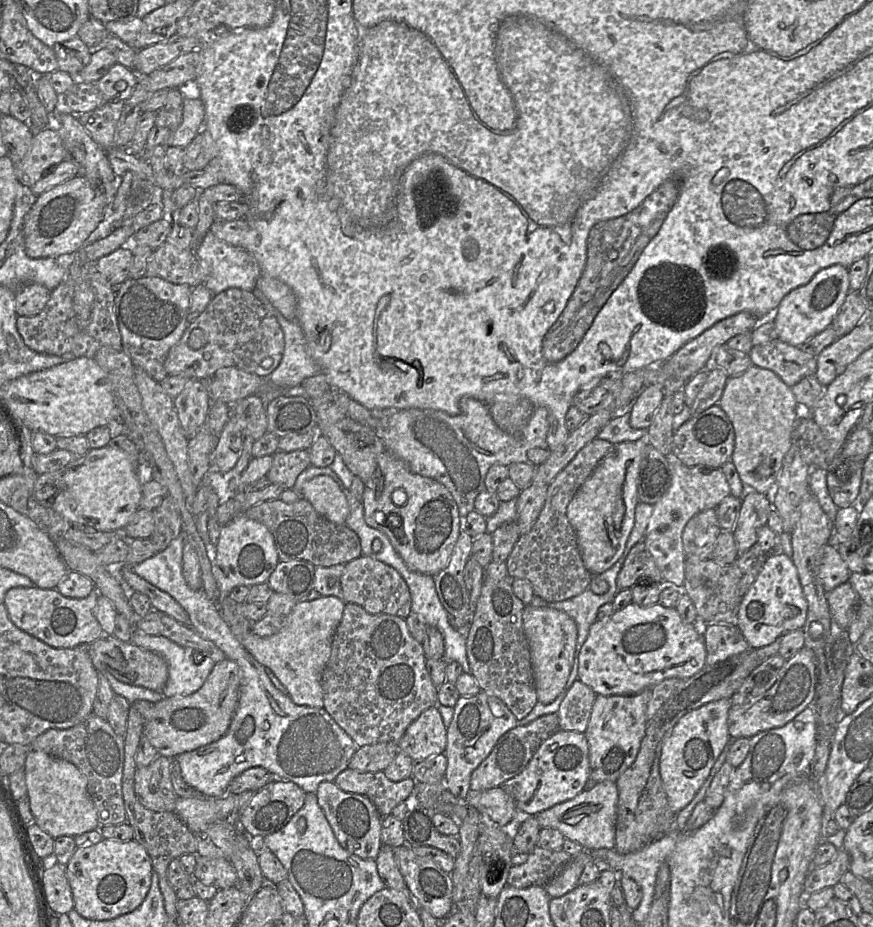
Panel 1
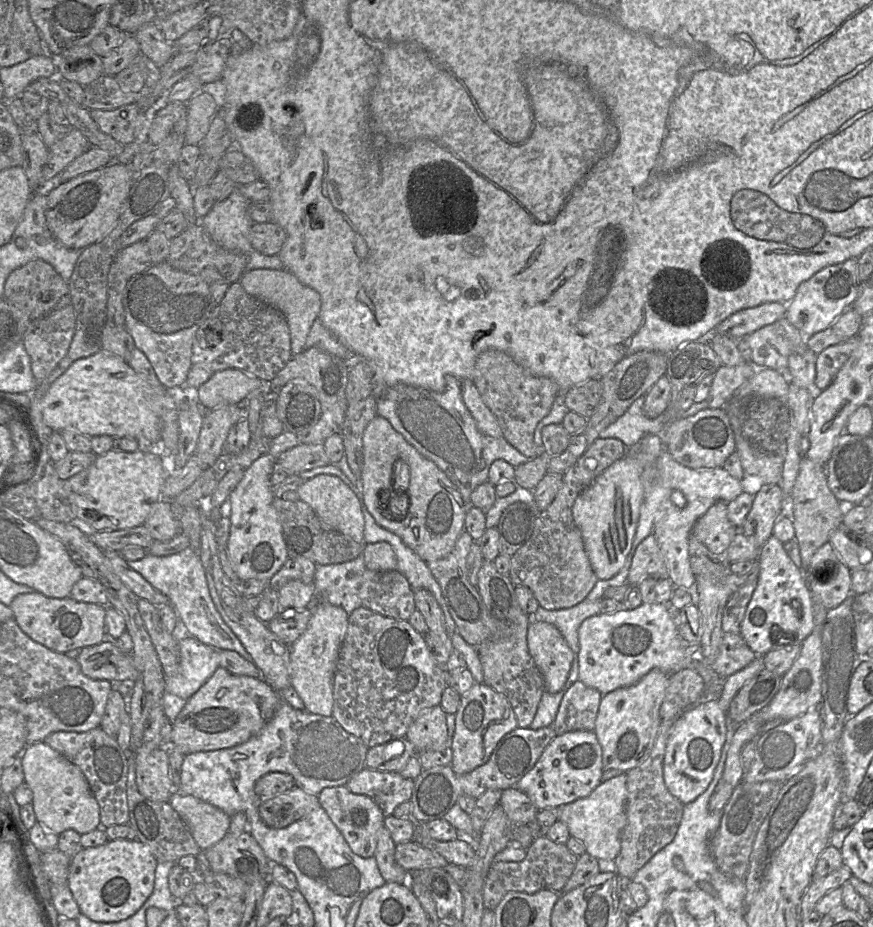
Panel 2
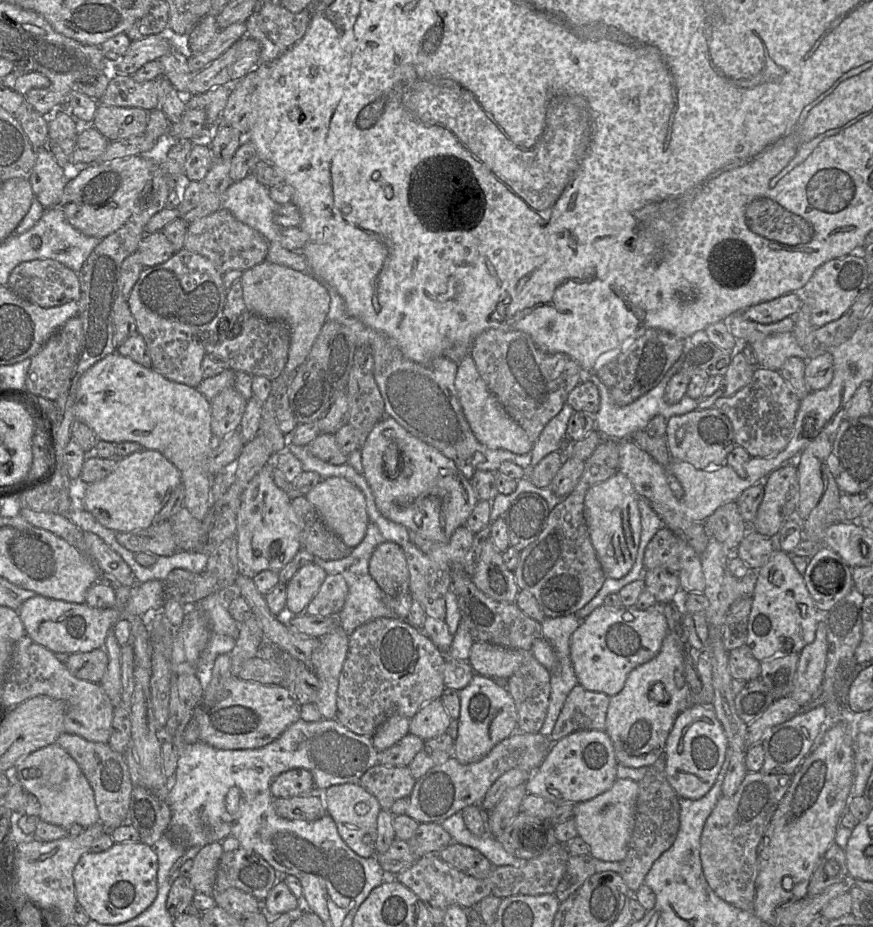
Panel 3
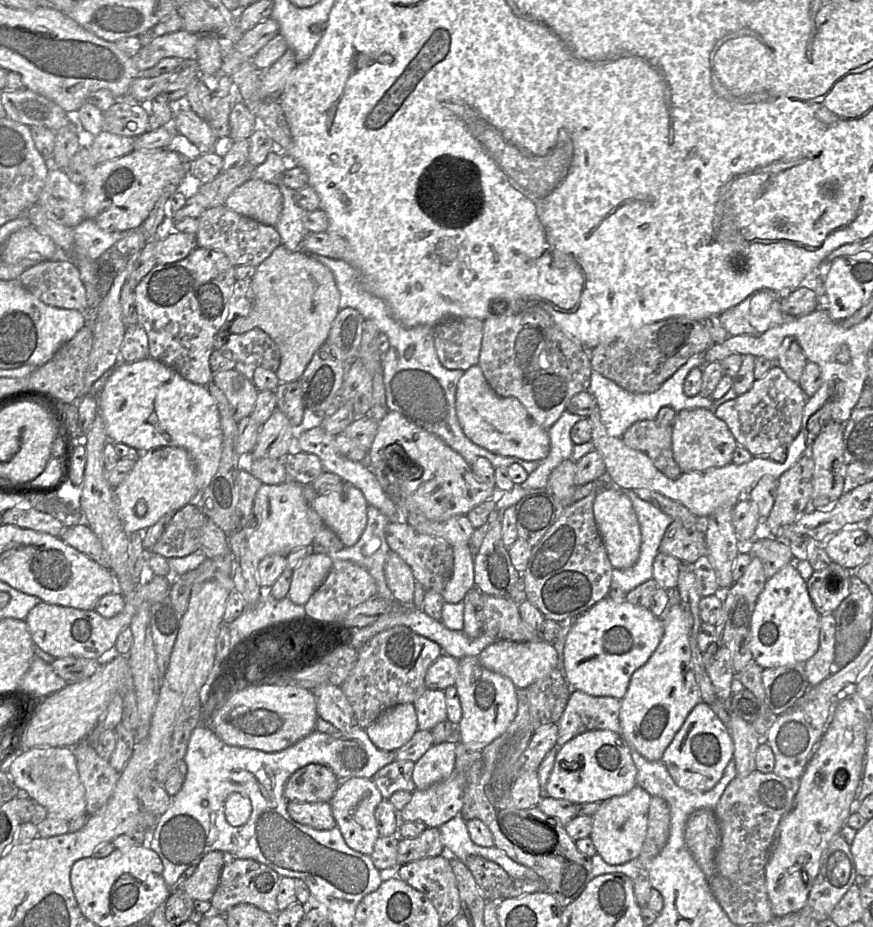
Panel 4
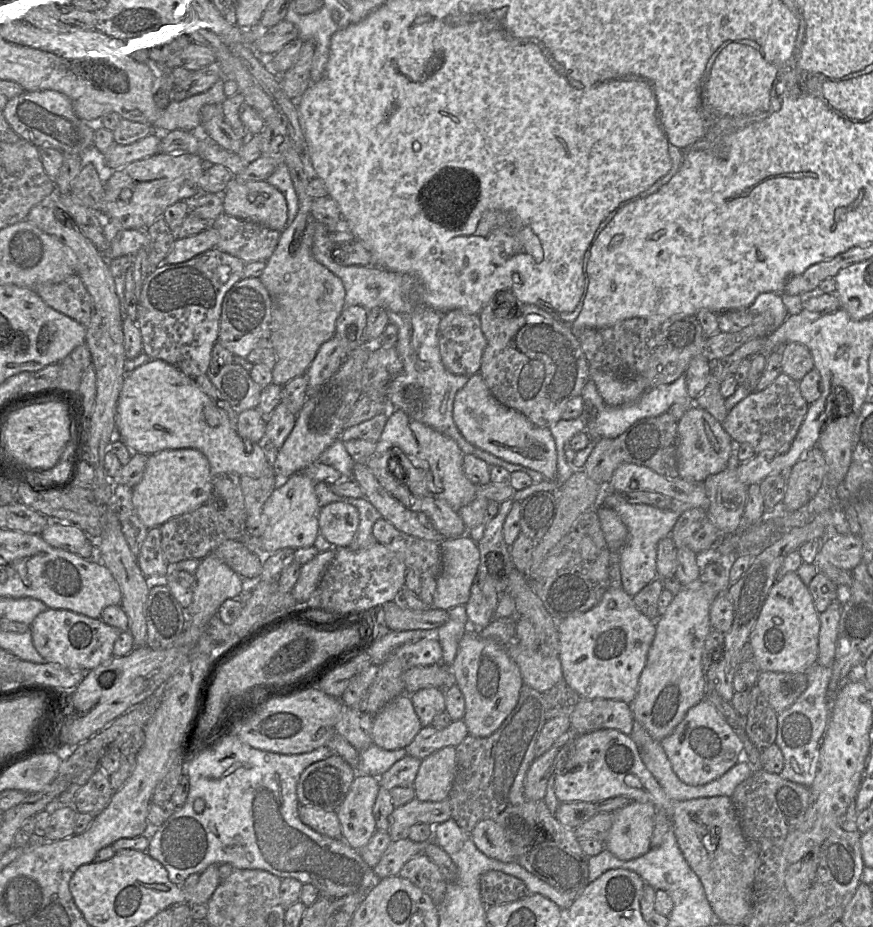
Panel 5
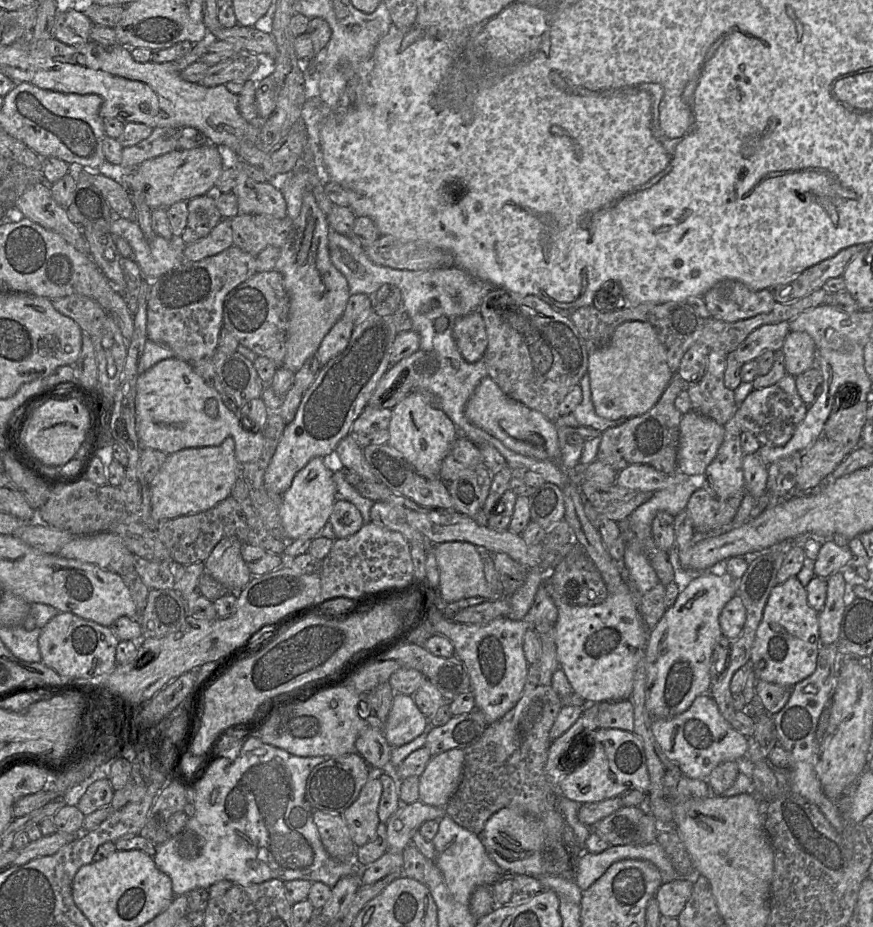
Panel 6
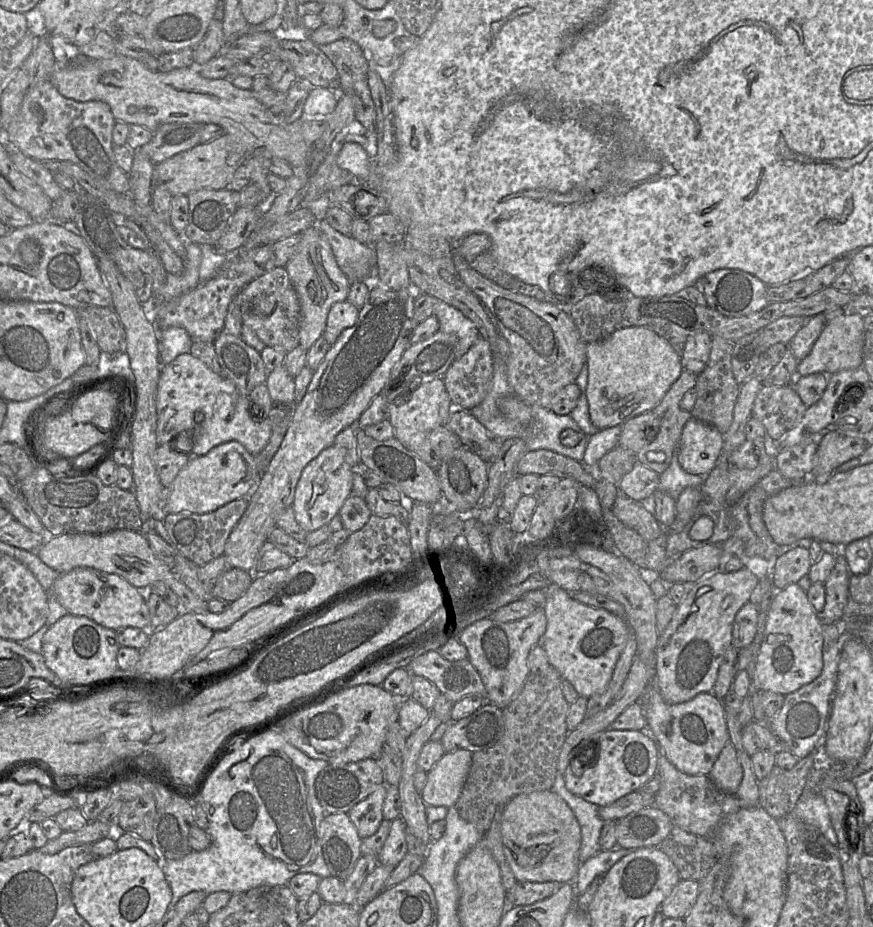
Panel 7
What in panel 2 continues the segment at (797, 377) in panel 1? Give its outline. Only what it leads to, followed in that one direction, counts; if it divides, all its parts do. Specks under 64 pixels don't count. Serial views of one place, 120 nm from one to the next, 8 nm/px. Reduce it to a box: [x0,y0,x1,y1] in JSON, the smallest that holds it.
[744,317,809,374]

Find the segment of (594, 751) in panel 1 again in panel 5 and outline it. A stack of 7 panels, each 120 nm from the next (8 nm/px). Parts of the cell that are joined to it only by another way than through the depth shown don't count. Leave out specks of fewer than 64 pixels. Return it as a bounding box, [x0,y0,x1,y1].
[630,581,718,742]

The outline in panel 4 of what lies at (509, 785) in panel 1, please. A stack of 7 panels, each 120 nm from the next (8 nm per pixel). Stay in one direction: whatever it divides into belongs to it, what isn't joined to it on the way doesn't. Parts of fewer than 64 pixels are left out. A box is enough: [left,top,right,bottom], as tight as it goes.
[546,730,637,804]

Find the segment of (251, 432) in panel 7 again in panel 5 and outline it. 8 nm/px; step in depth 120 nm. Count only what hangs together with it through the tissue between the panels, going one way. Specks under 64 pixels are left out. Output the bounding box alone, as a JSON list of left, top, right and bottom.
[116,360,270,478]

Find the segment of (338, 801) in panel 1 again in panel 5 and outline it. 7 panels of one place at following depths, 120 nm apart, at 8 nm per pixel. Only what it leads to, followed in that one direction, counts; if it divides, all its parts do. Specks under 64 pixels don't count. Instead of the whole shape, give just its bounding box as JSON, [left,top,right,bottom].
[335,775,380,851]

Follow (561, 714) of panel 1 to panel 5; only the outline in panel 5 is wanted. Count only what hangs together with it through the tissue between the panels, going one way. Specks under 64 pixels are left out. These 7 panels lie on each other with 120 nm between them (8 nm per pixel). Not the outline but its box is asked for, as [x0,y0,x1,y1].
[569,698,634,735]

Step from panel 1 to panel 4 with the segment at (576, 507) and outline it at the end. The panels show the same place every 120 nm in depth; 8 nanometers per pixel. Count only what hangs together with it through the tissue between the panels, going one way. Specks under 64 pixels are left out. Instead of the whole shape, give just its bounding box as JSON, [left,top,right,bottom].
[593,485,641,569]

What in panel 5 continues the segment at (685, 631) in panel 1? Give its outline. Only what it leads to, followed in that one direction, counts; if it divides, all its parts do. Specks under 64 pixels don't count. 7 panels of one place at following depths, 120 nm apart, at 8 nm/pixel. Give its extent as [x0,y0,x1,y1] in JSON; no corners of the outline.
[559,587,656,704]

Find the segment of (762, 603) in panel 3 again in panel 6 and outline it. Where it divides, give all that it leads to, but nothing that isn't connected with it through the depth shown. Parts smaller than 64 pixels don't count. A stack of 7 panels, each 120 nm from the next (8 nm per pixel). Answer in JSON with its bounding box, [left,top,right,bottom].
[750,576,820,686]

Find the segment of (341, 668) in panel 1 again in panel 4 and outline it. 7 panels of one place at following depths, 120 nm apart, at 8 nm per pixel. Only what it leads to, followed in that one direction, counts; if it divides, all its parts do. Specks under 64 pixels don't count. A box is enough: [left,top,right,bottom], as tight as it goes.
[340,626,442,729]

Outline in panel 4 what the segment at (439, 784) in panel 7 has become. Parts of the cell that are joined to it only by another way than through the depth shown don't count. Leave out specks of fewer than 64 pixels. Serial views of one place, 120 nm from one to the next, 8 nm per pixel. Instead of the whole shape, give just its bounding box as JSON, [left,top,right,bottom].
[412,742,456,790]

